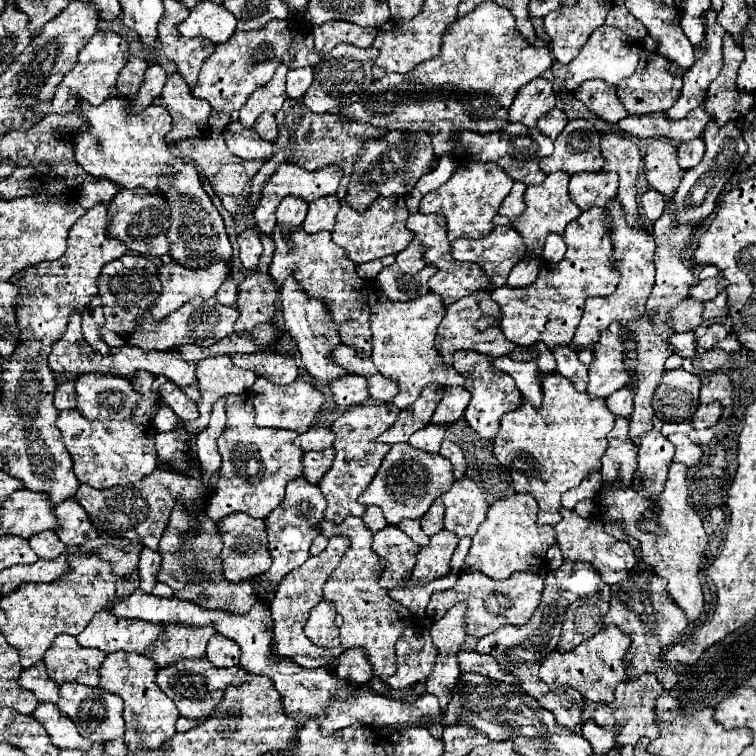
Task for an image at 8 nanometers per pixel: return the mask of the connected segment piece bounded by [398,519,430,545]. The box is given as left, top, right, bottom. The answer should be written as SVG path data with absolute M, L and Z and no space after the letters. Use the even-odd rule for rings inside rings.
M404 519L404 521L400 521L400 523L398 523L398 527L406 527L406 535L408 535L412 541L420 543L420 545L426 545L426 543L430 541L430 537L428 537L428 535L424 535L424 531L420 529L420 521Z

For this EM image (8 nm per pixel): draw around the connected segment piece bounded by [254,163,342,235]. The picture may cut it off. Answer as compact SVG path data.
M292 163L280 165L280 167L268 177L266 185L264 185L262 191L260 191L260 201L258 201L256 207L254 207L254 217L256 217L258 227L260 227L264 233L272 235L272 229L274 229L274 225L276 225L276 215L274 215L274 211L276 211L276 205L282 201L282 197L294 195L294 197L300 197L300 199L306 199L306 201L314 201L314 199L324 197L324 195L334 195L336 189L338 189L340 179L342 179L342 171L340 171L338 167L334 167L334 165L324 167L324 169L316 171L316 173L308 173L306 169L300 169L298 165L292 165Z

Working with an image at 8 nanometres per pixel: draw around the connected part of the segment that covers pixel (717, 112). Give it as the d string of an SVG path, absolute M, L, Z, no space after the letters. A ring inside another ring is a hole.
M726 33L724 49L722 49L722 71L718 79L708 89L708 101L704 103L706 111L712 115L720 127L730 120L745 117L754 107L752 93L736 93L736 73L740 61L744 59L742 47L734 41L732 35Z

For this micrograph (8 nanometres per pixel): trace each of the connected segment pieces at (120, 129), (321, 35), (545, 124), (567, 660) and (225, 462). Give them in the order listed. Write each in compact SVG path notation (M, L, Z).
M110 97L98 107L80 105L90 129L76 133L72 145L76 161L86 173L94 177L106 177L120 187L144 187L154 195L164 195L170 203L170 257L186 269L204 269L216 261L230 265L232 245L226 235L224 221L202 187L198 171L184 159L174 155L166 143L172 119L160 105L150 105L138 115L124 115L124 99Z
M328 21L320 27L312 29L316 51L320 55L326 55L332 51L338 43L350 43L356 47L370 47L378 29L376 27L360 27L354 23L344 23L344 21Z
M554 107L554 109L550 109L546 115L542 115L540 119L538 119L538 129L546 135L546 137L550 137L552 141L562 133L562 129L564 129L564 125L566 125L566 115L564 115L564 111L560 111L558 107Z
M608 627L608 629L602 629L600 633L596 633L594 637L582 641L578 647L574 647L566 653L552 651L544 659L538 677L540 677L540 681L544 681L550 687L550 691L556 691L558 685L560 687L572 687L584 699L608 703L614 697L616 685L626 679L624 655L626 655L628 647L630 647L630 639L620 629Z
M228 395L226 413L226 429L218 437L222 467L206 513L212 521L236 511L244 511L252 517L268 517L284 499L284 487L288 481L300 477L302 449L294 445L298 433L288 429L258 427L254 423L254 405L250 395Z

